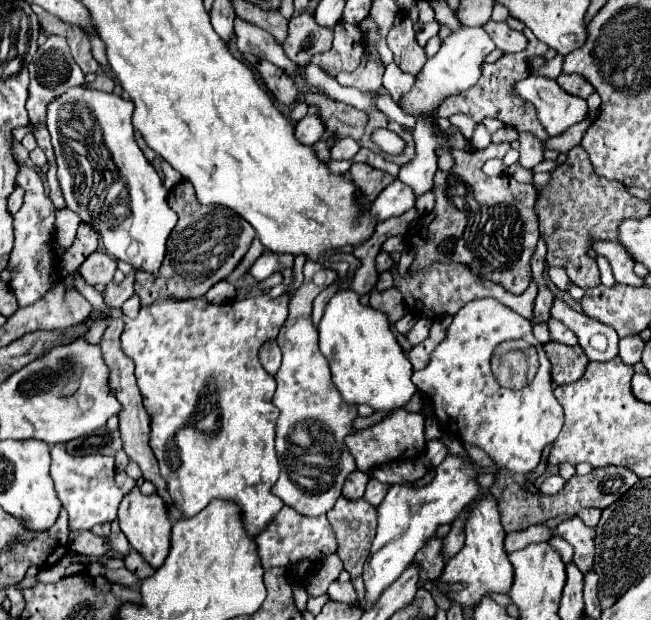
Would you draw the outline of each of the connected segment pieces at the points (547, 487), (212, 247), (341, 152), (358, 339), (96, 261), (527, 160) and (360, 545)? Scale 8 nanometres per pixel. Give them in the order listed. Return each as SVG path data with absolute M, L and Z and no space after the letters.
M550 476L550 478L546 478L546 480L540 484L540 488L538 488L538 490L534 485L529 486L528 489L532 493L556 494L556 492L560 492L560 490L562 490L562 486L564 486L564 480L562 480L560 476Z
M188 180L176 184L168 194L170 208L178 214L178 224L168 240L166 260L158 276L136 272L134 290L142 306L150 306L160 298L172 296L174 300L192 300L204 296L216 282L226 278L248 252L254 240L254 228L236 212L224 206L202 206L196 200L194 188Z
M340 138L340 140L334 142L334 146L332 146L330 152L332 152L334 160L352 160L358 150L360 150L360 146L358 146L356 140L352 140L352 138Z
M344 290L330 298L318 326L320 352L330 364L332 382L348 404L368 404L374 412L394 412L404 408L416 394L412 384L412 364L390 332L386 314L362 306L356 292Z
M94 252L86 258L86 262L80 266L80 274L86 280L86 284L110 284L116 272L116 260L112 256L106 256L104 252Z
M520 136L520 164L524 168L534 168L538 162L542 162L542 142L534 140L532 136Z
M340 496L326 516L332 530L336 532L338 556L344 562L344 568L352 578L362 574L362 564L366 562L376 532L374 506L364 498L348 500Z

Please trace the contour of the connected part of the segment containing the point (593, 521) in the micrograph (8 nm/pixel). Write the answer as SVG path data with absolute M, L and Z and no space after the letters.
M585 508L580 511L578 516L584 520L586 526L592 526L594 528L598 524L598 516L601 516L601 512L602 510L598 508Z

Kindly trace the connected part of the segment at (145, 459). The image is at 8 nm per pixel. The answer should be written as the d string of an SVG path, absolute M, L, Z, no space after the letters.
M110 318L100 346L102 346L102 356L104 356L106 364L110 366L112 388L118 394L118 400L122 404L122 414L118 418L120 418L120 434L122 434L122 440L124 440L124 452L140 466L142 476L158 488L158 496L162 496L170 504L170 496L166 496L166 484L164 484L160 472L158 472L158 460L156 460L156 456L150 448L150 414L142 404L142 394L140 394L140 388L136 384L136 376L134 376L134 362L124 354L124 350L120 346L120 334L122 332L124 332L124 320L122 318Z

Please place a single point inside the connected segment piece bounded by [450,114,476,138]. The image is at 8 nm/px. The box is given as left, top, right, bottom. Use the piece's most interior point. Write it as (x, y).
(458, 120)

